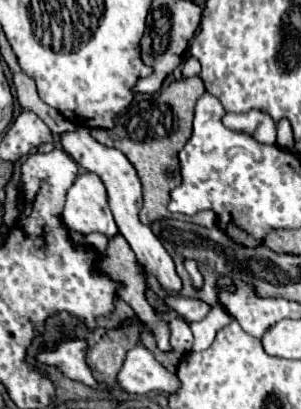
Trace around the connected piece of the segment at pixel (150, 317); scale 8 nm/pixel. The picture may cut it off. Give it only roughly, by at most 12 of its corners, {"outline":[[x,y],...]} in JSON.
{"outline":[[115,236],[99,268],[123,284],[119,298],[169,352],[169,326],[145,298],[143,268]]}

